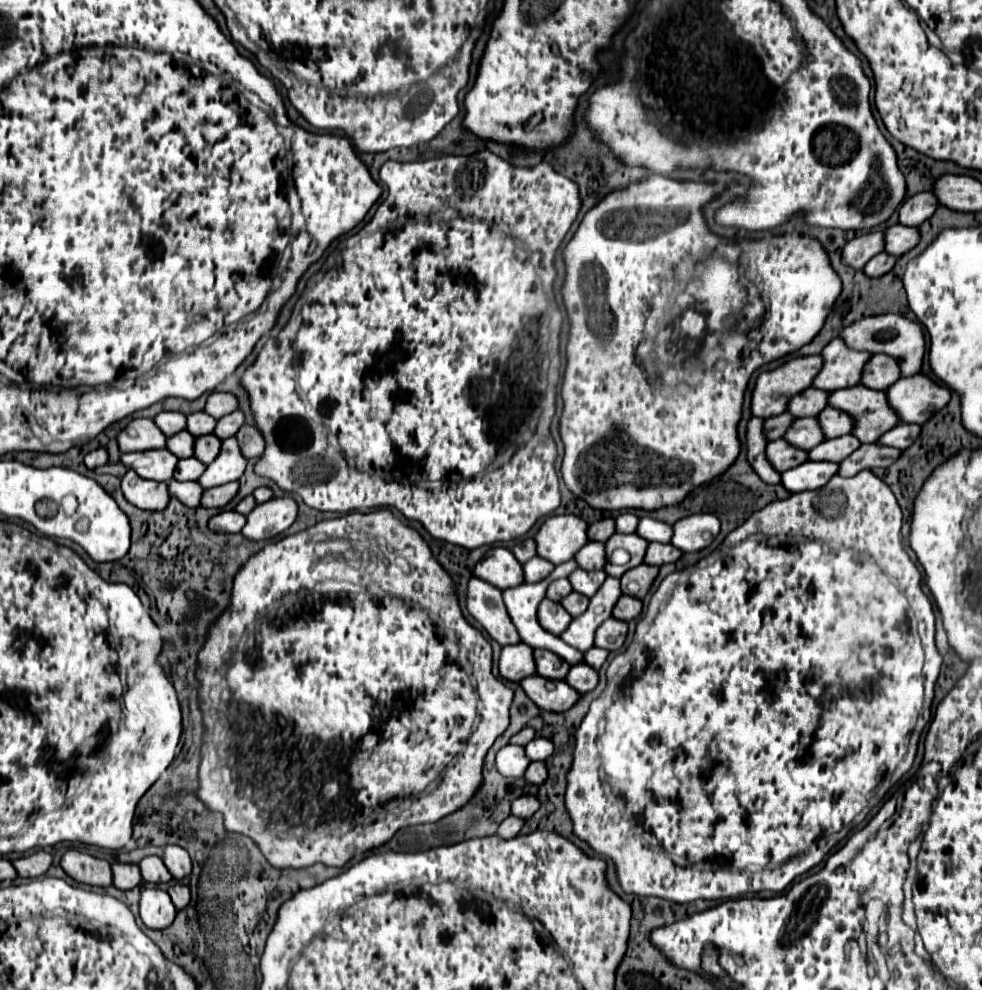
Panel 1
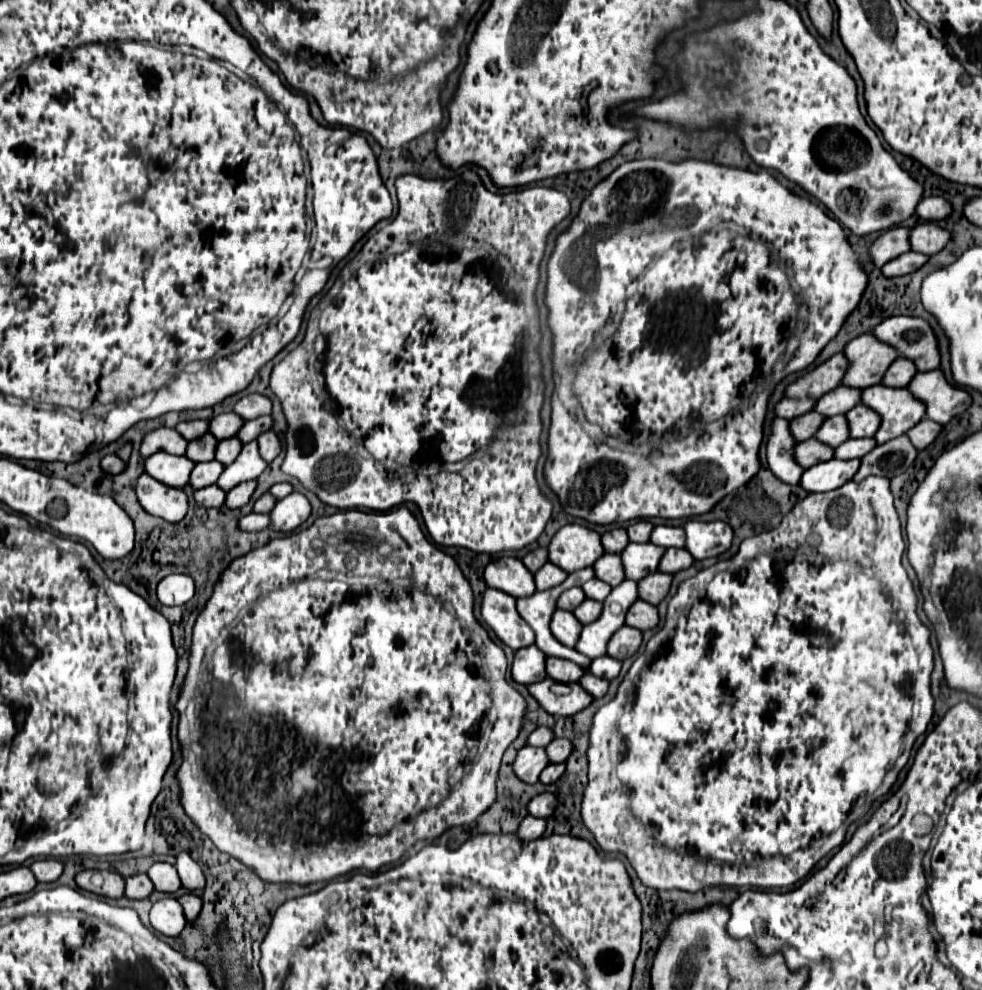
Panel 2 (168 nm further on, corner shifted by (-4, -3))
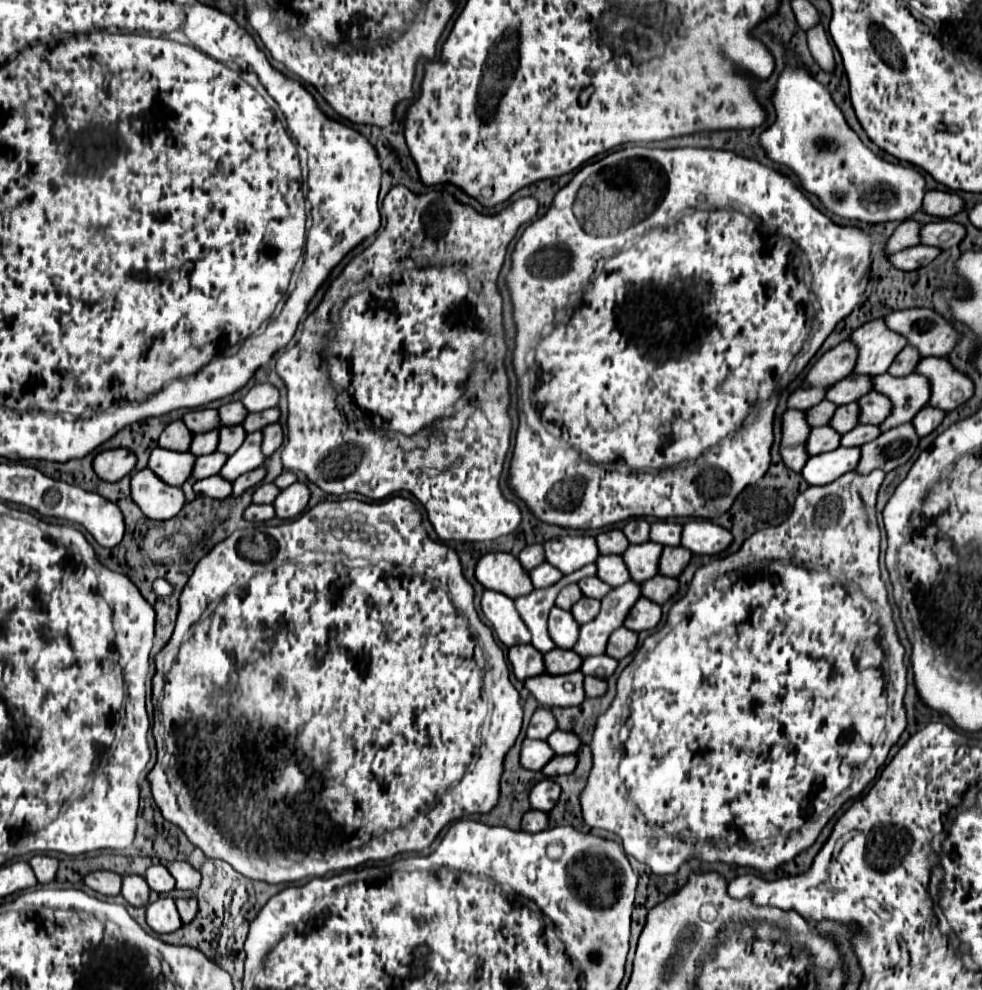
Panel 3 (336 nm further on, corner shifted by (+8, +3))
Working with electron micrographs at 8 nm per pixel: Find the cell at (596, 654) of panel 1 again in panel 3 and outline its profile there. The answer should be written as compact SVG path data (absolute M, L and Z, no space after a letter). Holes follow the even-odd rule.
M596 655L596 657L586 657L582 663L582 673L584 675L594 675L594 677L602 677L608 679L618 667L618 661L608 657L608 655Z

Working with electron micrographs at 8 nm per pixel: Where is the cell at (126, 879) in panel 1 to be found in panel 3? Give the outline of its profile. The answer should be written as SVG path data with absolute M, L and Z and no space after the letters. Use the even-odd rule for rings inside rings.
M140 875L122 877L122 897L132 907L146 907L148 897L150 897L150 887L148 887L146 879L140 877Z

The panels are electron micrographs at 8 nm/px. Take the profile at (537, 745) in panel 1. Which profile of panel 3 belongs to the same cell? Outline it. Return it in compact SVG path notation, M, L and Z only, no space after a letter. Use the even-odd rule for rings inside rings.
M554 731L548 739L550 747L556 751L556 755L564 755L564 753L576 753L578 751L578 737L574 733L568 731Z

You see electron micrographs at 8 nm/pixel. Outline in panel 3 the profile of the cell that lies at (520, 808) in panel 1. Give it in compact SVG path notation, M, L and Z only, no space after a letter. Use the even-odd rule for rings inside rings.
M544 779L540 781L532 791L530 791L530 805L532 809L540 809L540 811L550 811L554 807L554 803L558 801L560 795L560 787L558 783Z

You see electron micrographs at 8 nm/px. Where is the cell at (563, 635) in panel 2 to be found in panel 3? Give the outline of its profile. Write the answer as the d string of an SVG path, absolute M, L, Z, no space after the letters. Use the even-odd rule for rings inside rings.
M554 607L554 609L550 611L548 629L550 629L552 641L554 641L560 649L572 649L574 643L578 641L580 625L574 621L574 617L572 617L570 611L564 611L564 609L560 609L560 607Z

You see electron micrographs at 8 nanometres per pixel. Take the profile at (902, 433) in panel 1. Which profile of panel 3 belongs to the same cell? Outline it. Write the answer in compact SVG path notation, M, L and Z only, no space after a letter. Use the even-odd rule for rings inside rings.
M926 405L926 407L912 419L916 433L918 433L920 437L930 435L930 433L942 423L944 415L946 415L946 413L942 413L942 409L936 409L936 407L932 407L932 405Z

